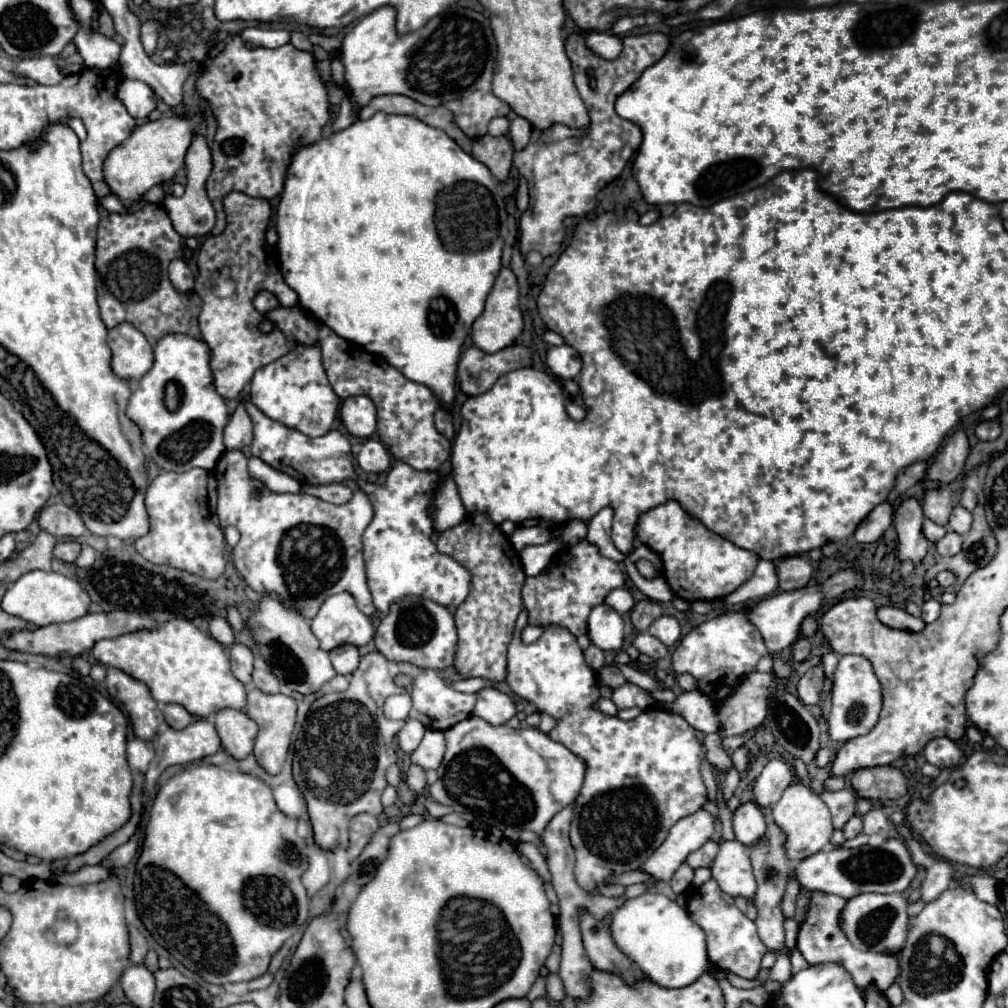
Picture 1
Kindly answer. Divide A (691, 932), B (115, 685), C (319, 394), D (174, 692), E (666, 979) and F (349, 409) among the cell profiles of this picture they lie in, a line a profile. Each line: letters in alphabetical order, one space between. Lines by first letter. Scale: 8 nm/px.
A E
B
C
D
F

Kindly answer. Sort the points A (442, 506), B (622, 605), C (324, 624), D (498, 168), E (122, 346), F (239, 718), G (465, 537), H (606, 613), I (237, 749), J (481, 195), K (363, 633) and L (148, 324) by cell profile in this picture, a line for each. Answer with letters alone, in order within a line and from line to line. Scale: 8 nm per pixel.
A
B
C K
D
E
F I
G
H
J
L

